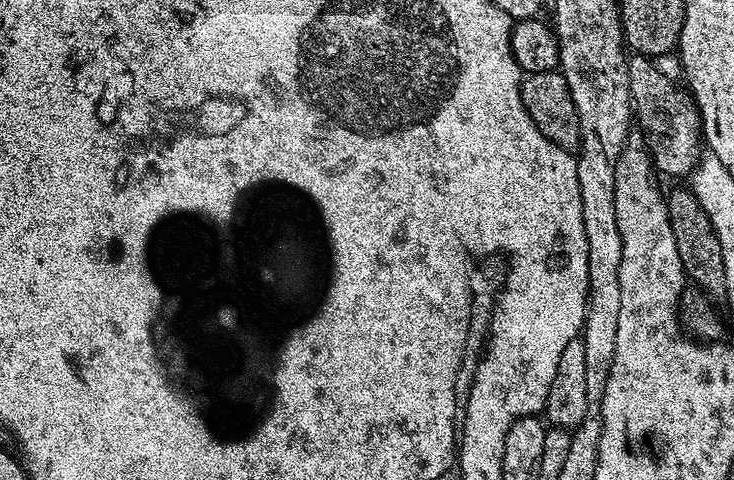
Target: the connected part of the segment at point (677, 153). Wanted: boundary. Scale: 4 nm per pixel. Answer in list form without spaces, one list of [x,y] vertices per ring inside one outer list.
[[[633,67],[628,77],[628,85],[635,113],[646,120],[649,134],[656,136],[656,145],[651,145],[650,148],[655,167],[668,176],[680,176],[684,171],[685,175],[693,163],[692,144],[699,145],[702,140],[700,113],[692,93],[681,85],[680,89],[670,77],[663,76],[656,68]]]

